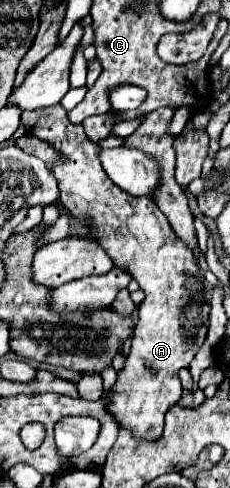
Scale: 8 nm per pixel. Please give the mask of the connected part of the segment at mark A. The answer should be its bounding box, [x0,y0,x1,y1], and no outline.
[21,105,211,441]

